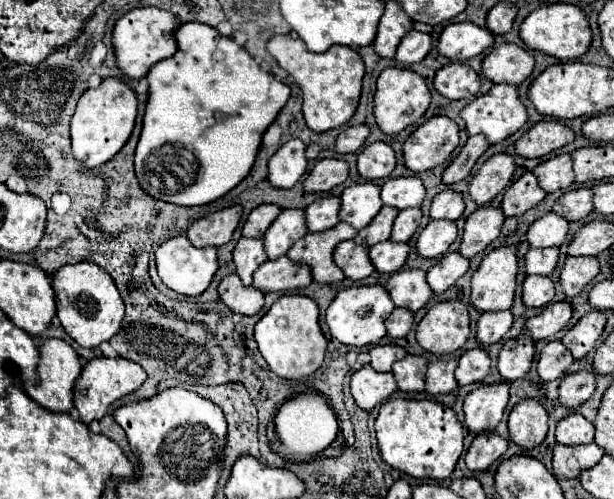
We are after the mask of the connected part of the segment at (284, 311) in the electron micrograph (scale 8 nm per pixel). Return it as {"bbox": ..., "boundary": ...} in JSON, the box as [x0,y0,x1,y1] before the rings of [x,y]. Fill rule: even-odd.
{"bbox":[254,294,326,380],"boundary":[[[300,294],[280,296],[272,308],[258,320],[254,328],[254,338],[258,342],[258,350],[268,362],[270,370],[286,380],[300,380],[314,374],[326,354],[326,338],[318,324],[318,304]]]}

